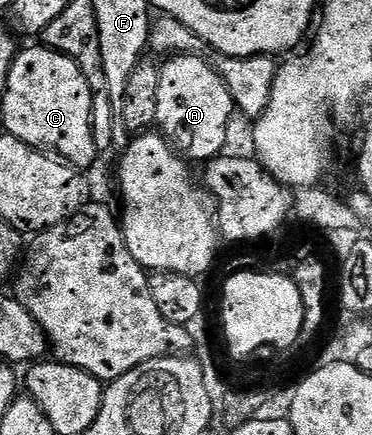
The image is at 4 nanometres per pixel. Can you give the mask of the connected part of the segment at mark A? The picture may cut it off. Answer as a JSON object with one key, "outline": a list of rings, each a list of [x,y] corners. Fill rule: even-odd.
{"outline":[[[171,55],[162,62],[159,74],[161,84],[157,86],[157,129],[171,143],[172,149],[188,162],[206,163],[214,161],[224,152],[227,145],[227,128],[231,125],[231,116],[236,116],[235,100],[231,98],[229,87],[223,81],[214,64],[202,61],[196,55]]]}

